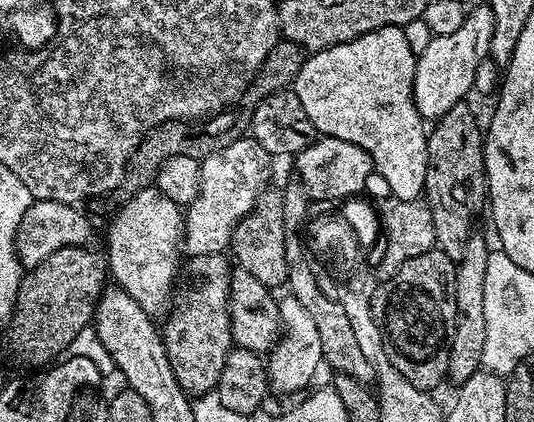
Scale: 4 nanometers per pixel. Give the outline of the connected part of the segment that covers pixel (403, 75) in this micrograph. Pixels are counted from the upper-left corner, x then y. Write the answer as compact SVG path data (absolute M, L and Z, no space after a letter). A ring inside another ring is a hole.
M380 27L371 33L363 33L355 41L347 41L343 45L335 45L331 49L312 52L306 58L303 69L295 77L291 88L299 97L299 102L303 104L303 110L307 112L307 117L311 117L311 125L317 131L318 136L338 139L339 141L351 141L351 145L359 145L371 157L376 174L383 177L389 186L389 194L399 197L403 201L421 199L425 194L424 178L427 177L427 157L428 157L428 134L426 120L421 118L419 109L413 100L413 78L417 68L417 56L414 55L411 45L407 45L407 37L404 30L400 27Z

